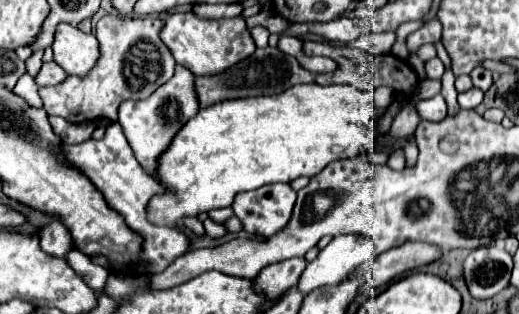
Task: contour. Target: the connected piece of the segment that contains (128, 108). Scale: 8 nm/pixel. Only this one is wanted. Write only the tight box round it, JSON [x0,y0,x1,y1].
[118,65,200,175]

